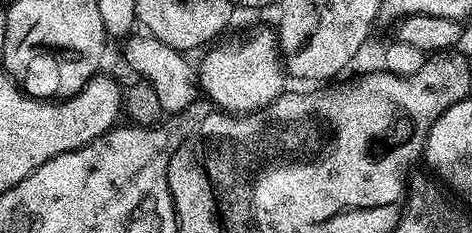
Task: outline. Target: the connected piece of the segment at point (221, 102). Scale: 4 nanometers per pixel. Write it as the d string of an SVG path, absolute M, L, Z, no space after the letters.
M257 31L254 35L247 36L242 43L220 43L210 46L201 59L201 67L199 63L199 87L204 98L206 95L217 106L214 108L231 115L250 115L253 111L262 111L264 107L270 107L287 87L287 67L283 62L278 32Z

